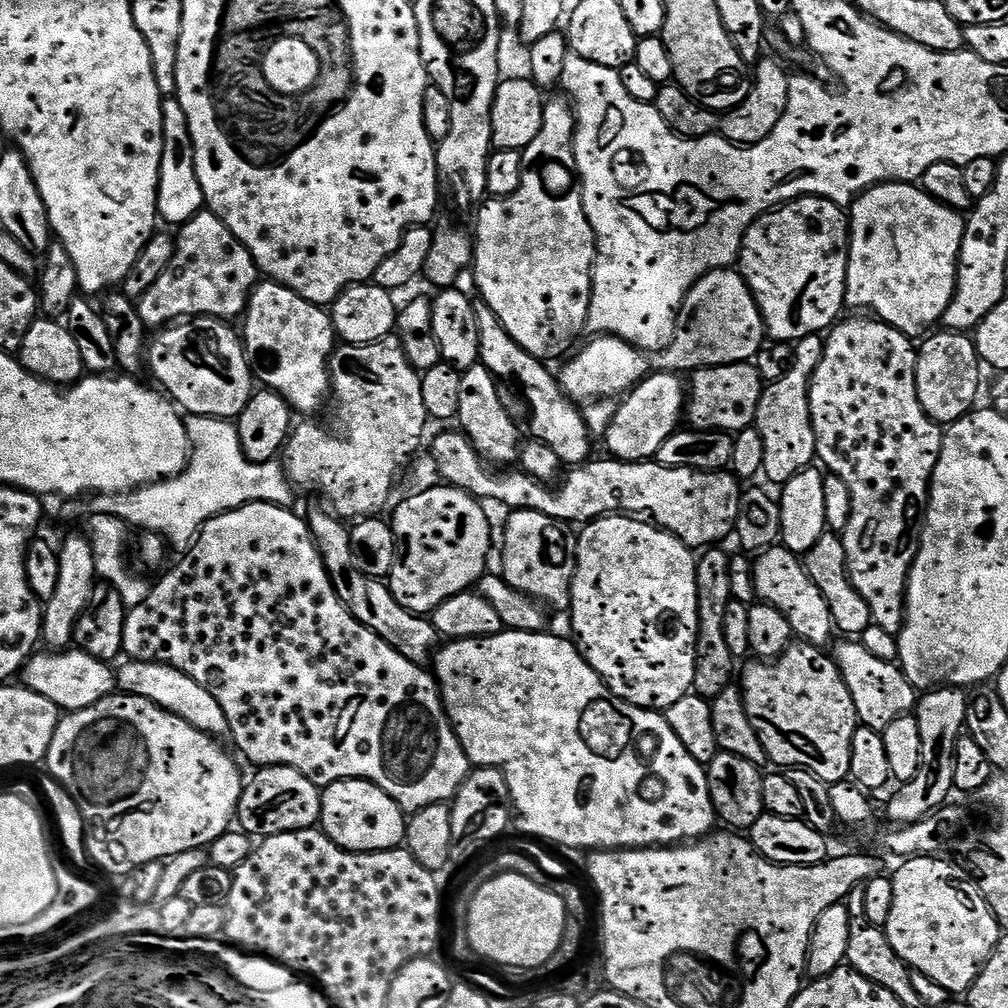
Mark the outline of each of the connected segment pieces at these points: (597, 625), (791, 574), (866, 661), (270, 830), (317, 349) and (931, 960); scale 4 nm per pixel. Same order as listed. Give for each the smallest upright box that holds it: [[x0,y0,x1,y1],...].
[[571,516,700,710],[752,546,834,645],[834,638,917,734],[235,766,322,838],[243,282,338,413],[884,854,1002,994]]

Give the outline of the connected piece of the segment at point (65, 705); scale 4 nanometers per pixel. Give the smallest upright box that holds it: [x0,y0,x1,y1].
[22,650,117,713]

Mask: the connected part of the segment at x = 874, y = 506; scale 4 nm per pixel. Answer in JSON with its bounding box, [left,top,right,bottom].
[810,319,944,637]

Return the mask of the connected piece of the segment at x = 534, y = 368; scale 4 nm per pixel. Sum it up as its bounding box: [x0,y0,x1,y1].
[475,299,594,466]

